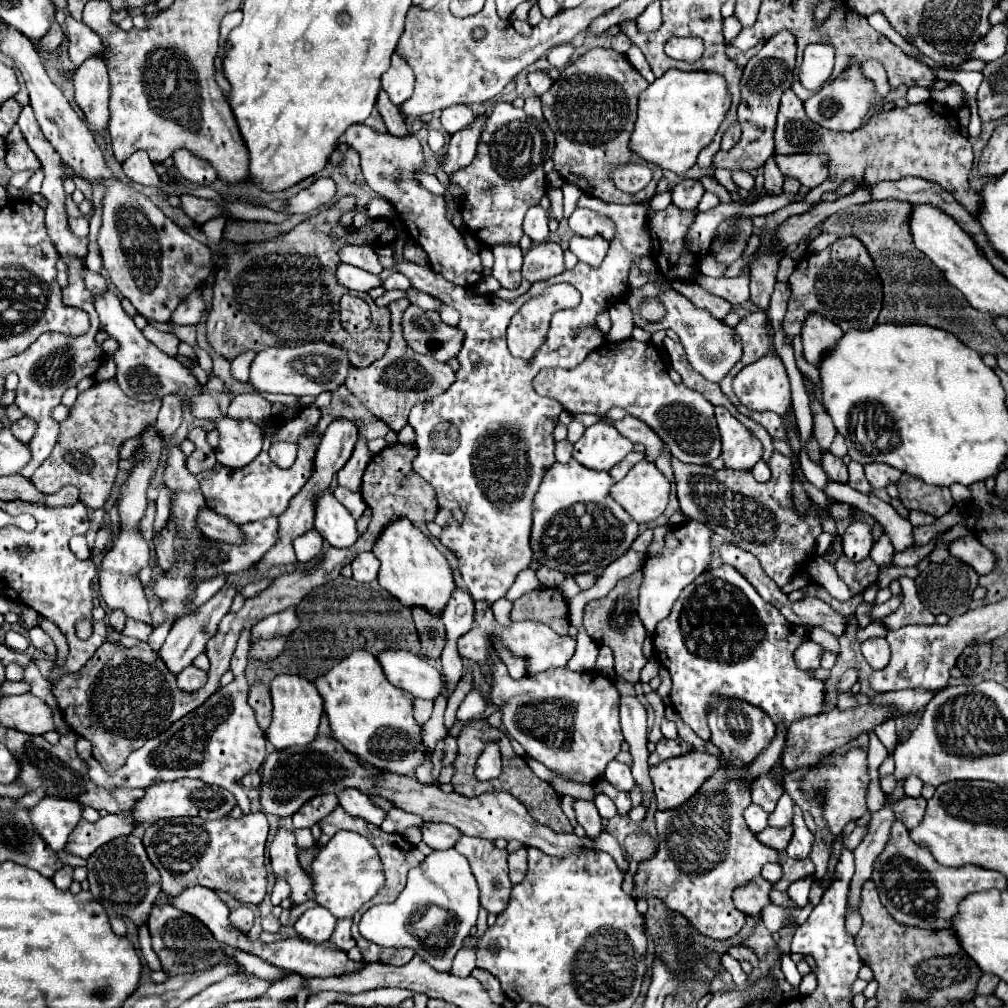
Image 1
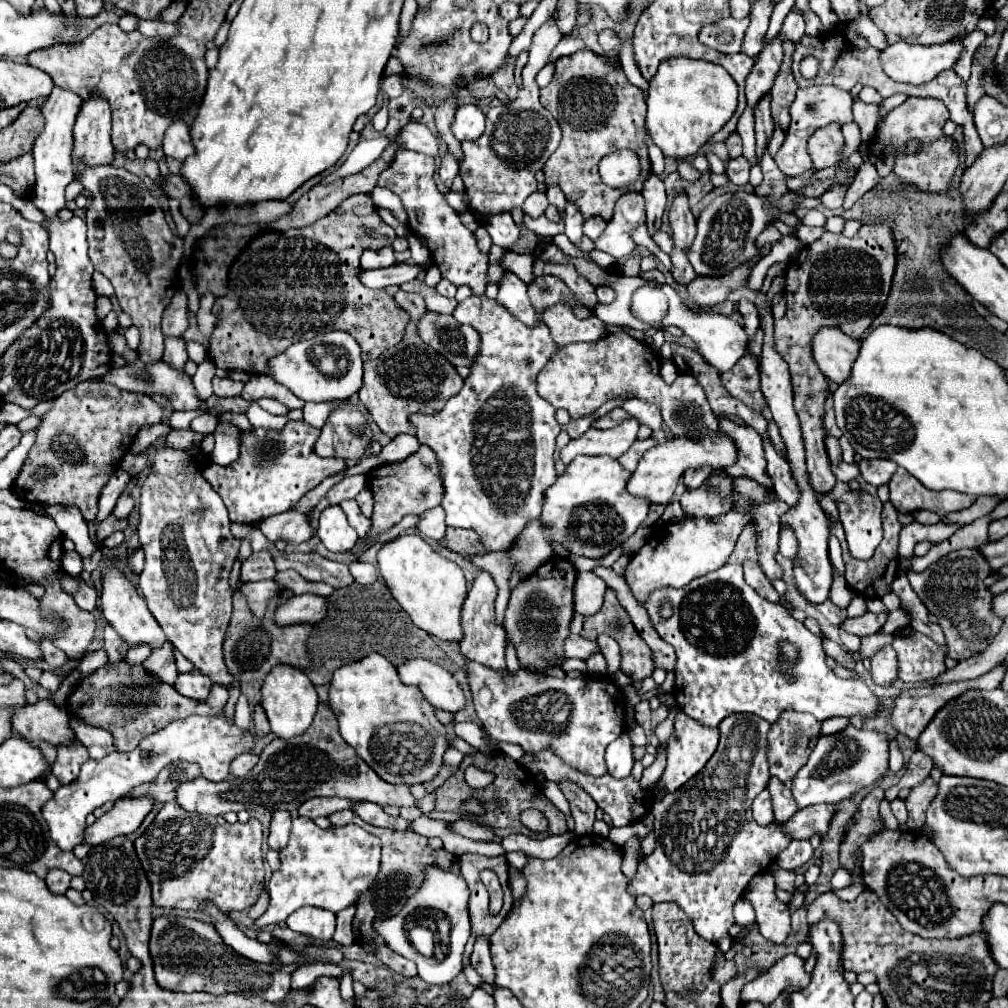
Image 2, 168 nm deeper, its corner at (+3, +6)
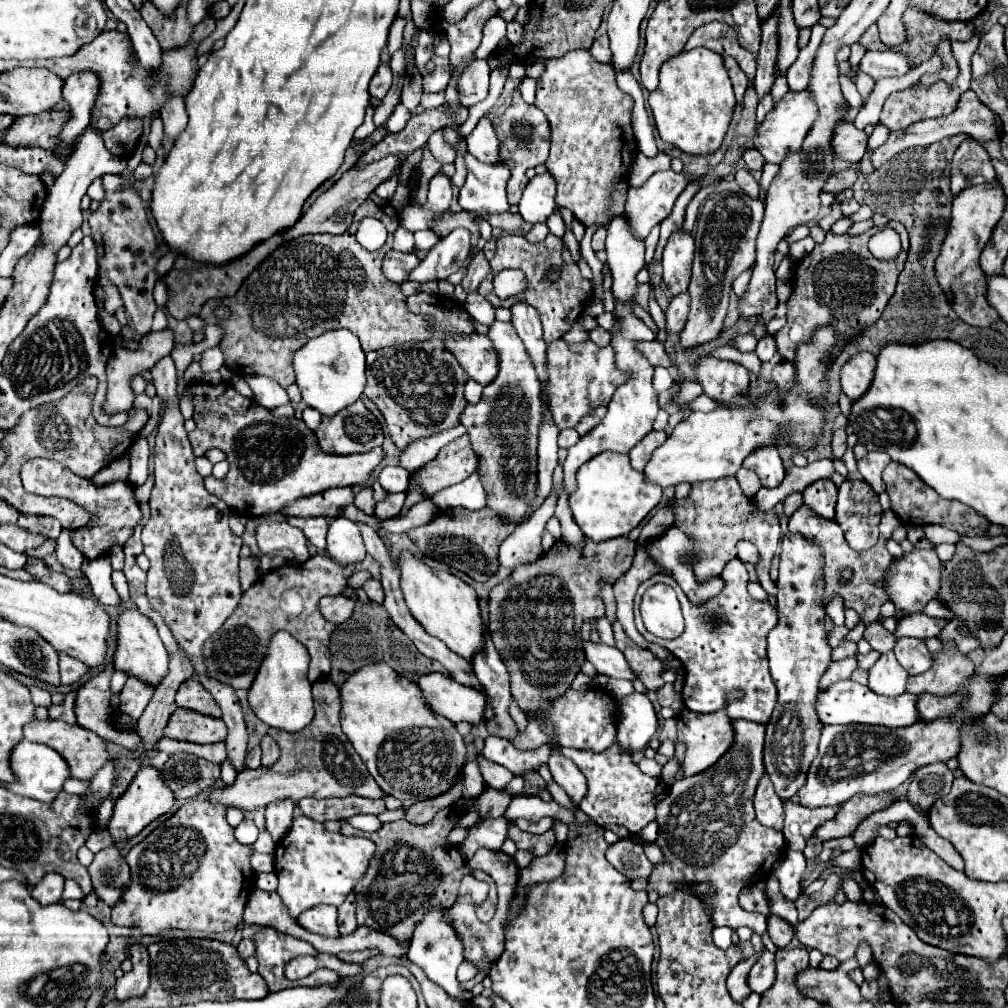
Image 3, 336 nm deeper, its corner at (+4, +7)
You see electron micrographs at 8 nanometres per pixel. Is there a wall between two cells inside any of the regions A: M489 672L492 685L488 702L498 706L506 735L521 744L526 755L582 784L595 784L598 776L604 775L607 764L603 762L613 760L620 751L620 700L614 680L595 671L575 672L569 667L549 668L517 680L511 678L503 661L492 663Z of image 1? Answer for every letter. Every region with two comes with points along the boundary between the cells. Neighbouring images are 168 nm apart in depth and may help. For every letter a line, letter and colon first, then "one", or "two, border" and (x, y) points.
A: one

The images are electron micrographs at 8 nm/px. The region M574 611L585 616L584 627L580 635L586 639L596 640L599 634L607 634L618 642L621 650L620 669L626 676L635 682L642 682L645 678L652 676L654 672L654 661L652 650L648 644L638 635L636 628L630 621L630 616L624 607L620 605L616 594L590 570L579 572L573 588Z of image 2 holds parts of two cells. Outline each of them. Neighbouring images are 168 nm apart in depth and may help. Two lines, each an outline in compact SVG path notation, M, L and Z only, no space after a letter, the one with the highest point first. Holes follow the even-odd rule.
M590 570L579 572L573 588L574 611L582 616L595 616L602 609L608 586Z
M610 588L606 589L605 598L602 605L602 609L599 610L595 616L585 617L584 627L580 635L586 639L596 640L599 634L607 634L618 642L621 650L621 663L620 669L626 676L632 678L635 682L642 682L645 678L652 676L654 672L654 661L652 650L648 647L648 644L642 640L638 635L636 628L630 621L630 616L624 607L620 605L616 594Z

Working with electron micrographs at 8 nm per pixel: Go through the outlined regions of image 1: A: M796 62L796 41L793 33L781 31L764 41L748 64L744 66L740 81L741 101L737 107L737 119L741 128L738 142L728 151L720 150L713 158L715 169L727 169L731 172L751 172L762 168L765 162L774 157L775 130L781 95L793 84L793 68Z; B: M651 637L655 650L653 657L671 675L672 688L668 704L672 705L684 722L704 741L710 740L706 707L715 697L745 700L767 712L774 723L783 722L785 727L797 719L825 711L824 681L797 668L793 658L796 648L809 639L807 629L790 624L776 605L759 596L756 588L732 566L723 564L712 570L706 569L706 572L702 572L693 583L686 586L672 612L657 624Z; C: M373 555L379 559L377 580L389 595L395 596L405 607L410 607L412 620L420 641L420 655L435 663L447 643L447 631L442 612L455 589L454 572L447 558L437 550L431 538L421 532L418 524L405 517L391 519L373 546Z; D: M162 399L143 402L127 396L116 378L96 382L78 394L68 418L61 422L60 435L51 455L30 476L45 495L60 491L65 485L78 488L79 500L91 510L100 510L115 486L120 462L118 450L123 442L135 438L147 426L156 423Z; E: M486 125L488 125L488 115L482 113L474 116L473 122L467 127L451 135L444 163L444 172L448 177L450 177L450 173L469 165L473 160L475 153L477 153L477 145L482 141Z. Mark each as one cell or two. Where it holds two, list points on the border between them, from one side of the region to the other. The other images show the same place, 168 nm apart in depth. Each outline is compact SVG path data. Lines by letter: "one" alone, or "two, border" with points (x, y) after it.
A: one
B: one
C: two, border (410, 607), (413, 605), (423, 606), (428, 611), (441, 615)
D: one
E: one

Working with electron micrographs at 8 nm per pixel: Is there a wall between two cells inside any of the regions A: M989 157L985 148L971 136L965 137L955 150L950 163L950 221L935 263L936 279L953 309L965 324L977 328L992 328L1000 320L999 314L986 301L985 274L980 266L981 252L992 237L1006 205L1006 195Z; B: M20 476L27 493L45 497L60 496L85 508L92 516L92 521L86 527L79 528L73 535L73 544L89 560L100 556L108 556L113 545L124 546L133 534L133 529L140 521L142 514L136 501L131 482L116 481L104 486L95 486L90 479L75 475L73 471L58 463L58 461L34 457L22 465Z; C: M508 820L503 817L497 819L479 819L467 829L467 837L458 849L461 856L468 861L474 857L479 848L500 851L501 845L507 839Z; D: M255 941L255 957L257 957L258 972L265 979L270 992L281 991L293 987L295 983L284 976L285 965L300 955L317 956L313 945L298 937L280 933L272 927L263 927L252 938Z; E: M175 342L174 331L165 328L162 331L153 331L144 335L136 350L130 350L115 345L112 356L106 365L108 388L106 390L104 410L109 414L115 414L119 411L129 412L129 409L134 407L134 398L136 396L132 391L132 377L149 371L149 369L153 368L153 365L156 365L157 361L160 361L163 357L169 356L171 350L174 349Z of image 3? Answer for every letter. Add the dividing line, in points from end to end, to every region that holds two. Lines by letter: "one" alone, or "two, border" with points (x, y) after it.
A: two, border (996, 179), (994, 182), (966, 187), (952, 196)
B: one
C: one
D: one
E: one

